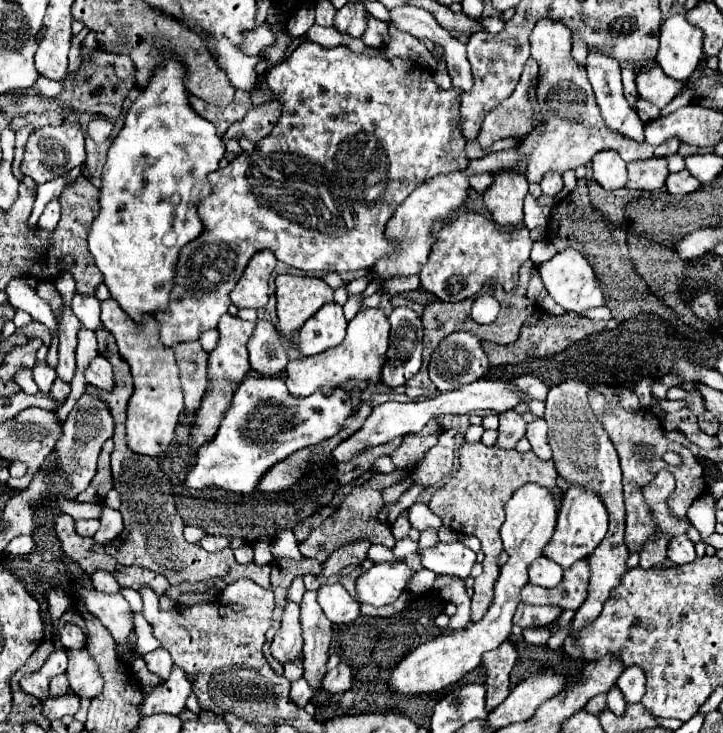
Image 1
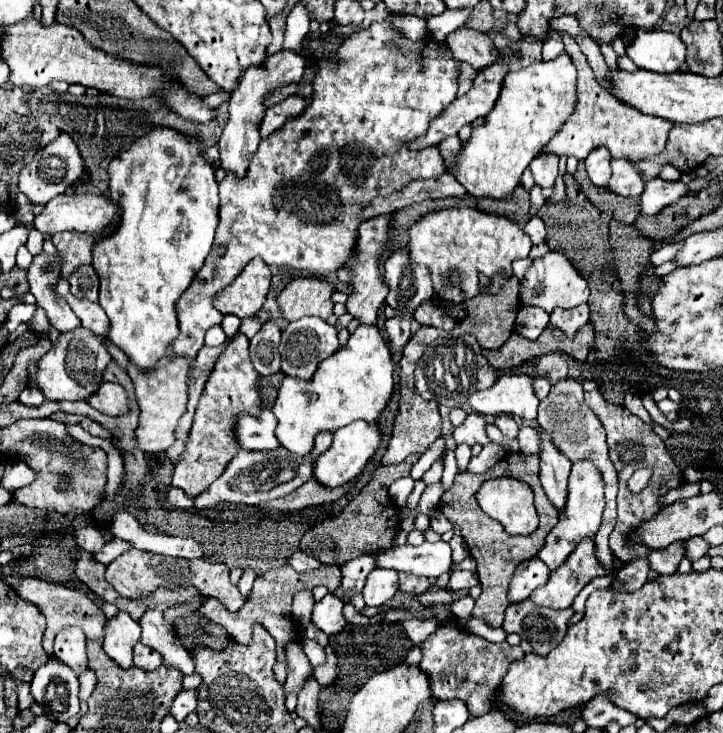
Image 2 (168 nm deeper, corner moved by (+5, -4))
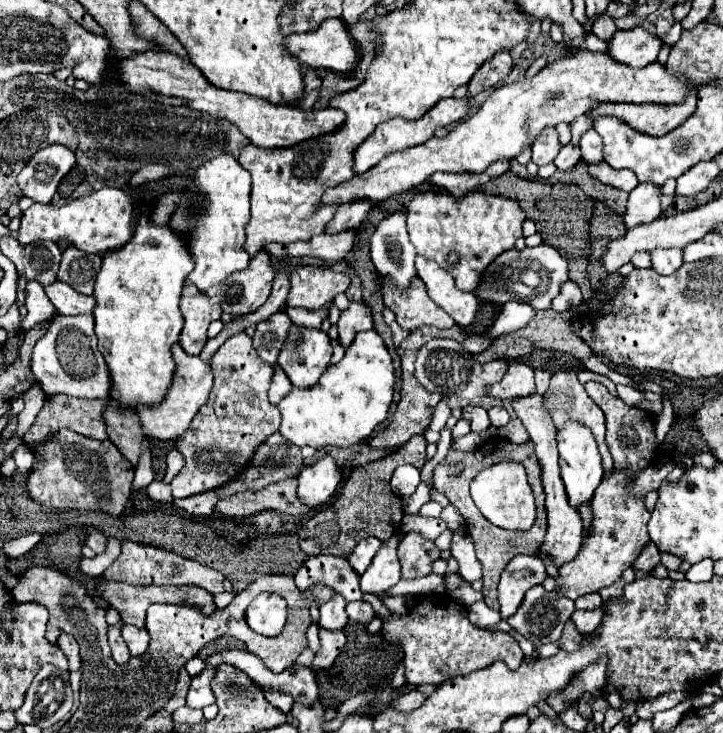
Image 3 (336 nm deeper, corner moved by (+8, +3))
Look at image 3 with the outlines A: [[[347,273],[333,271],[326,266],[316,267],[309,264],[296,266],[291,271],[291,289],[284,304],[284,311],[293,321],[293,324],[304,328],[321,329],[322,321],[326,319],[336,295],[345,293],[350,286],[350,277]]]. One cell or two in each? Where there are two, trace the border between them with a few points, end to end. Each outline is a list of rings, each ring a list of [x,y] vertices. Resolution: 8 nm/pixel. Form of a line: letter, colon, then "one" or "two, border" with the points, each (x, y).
A: two, border (331, 302), (326, 302), (315, 309), (304, 306), (287, 305), (284, 307)

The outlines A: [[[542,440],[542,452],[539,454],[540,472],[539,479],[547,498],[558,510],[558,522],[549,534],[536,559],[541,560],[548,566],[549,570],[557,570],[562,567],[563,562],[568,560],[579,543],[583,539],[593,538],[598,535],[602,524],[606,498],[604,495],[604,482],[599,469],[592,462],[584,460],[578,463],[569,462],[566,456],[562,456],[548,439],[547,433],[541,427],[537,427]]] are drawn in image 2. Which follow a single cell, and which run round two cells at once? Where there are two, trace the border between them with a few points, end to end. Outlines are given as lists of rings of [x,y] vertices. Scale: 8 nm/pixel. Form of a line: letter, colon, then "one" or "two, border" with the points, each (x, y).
A: two, border (572, 463), (567, 478), (567, 495), (559, 512)

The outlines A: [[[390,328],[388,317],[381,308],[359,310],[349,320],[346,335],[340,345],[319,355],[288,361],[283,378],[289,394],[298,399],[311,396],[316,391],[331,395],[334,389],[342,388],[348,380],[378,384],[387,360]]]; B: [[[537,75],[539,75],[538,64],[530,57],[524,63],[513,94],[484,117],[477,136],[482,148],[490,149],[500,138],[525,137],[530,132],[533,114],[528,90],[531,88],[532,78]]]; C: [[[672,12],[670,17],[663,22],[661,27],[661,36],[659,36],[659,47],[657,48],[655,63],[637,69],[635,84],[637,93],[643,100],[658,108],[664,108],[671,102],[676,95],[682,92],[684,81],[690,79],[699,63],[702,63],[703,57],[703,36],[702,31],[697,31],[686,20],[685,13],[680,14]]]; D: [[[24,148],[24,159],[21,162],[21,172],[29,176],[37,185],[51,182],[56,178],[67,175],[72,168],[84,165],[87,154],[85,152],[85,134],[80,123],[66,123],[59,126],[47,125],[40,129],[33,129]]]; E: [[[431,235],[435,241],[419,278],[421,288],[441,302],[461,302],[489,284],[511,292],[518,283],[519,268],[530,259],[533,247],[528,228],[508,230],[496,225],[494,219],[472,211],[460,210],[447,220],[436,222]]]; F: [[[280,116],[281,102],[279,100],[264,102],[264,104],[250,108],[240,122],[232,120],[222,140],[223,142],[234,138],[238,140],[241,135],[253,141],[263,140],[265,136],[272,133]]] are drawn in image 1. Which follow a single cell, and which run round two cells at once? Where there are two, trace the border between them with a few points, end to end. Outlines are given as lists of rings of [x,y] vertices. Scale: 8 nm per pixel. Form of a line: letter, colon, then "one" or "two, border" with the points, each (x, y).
A: one
B: one
C: two, border (655, 63), (665, 75), (683, 82)
D: one
E: one
F: one

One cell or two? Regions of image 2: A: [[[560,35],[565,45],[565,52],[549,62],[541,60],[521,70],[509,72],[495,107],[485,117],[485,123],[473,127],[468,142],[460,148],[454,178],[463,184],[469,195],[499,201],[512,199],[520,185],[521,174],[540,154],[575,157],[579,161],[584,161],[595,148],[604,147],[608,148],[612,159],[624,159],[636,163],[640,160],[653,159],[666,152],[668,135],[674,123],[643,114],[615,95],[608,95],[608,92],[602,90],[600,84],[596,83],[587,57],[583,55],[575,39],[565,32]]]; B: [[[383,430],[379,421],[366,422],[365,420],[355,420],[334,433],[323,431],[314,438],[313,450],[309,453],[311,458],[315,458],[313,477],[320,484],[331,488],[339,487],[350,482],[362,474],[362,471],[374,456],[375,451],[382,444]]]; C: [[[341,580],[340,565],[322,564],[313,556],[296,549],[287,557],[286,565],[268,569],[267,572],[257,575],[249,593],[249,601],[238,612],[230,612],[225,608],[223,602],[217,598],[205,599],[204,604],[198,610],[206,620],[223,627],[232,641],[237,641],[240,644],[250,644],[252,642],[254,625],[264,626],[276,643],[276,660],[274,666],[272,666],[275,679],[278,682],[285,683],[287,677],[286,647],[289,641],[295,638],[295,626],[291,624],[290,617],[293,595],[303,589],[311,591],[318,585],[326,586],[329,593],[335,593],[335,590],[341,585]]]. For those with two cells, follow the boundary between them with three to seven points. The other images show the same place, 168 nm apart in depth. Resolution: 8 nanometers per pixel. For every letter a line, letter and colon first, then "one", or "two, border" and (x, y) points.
A: two, border (565, 52), (577, 73), (575, 101), (572, 111), (540, 149), (541, 153)
B: two, border (333, 433), (330, 446), (315, 458)
C: two, border (322, 564), (319, 567), (304, 572), (296, 571), (286, 565)

